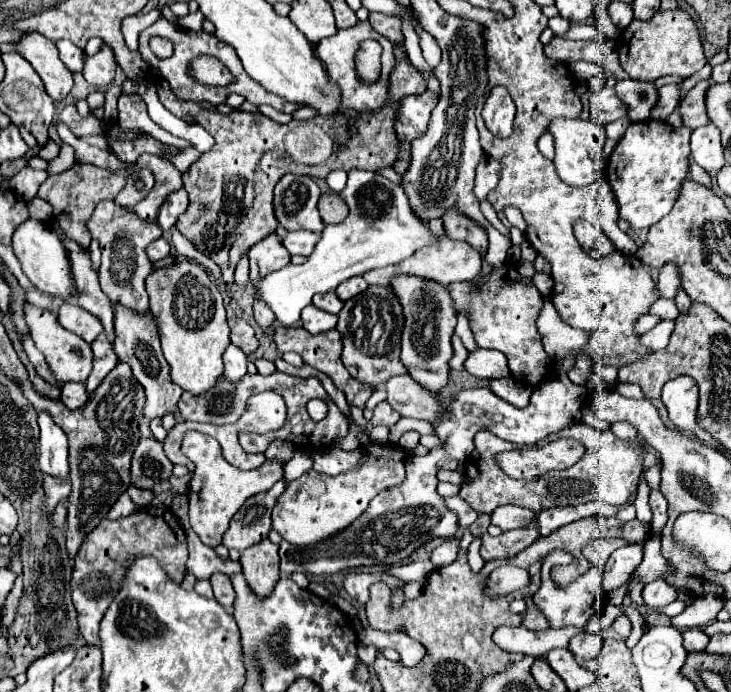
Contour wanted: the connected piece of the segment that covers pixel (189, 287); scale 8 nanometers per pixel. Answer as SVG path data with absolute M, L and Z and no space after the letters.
M177 262L167 268L157 268L149 278L147 278L147 294L149 294L149 308L155 316L159 336L161 336L161 346L165 360L171 366L171 380L181 386L181 390L193 394L193 396L203 396L209 392L219 376L223 374L223 352L231 344L229 342L229 326L225 320L225 306L223 306L223 296L215 282L209 278L205 268L201 264L193 262Z

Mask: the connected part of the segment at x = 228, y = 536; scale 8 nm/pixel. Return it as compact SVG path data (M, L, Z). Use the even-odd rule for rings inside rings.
M281 480L271 490L247 498L241 510L237 510L237 514L233 516L229 530L223 534L223 544L227 548L245 550L267 538L271 530L271 510L275 506L275 500L285 492L285 488L287 482Z

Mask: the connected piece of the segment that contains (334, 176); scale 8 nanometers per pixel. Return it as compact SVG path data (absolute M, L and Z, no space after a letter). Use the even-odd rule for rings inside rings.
M333 170L327 178L327 184L329 184L329 188L333 190L333 192L341 192L343 188L345 188L345 182L347 182L347 172L345 170Z

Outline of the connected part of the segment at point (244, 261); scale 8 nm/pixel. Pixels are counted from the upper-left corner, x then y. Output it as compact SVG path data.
M243 254L237 264L237 272L235 272L235 282L239 286L245 286L249 282L249 266L247 264L249 264L249 258L247 258L247 254Z

